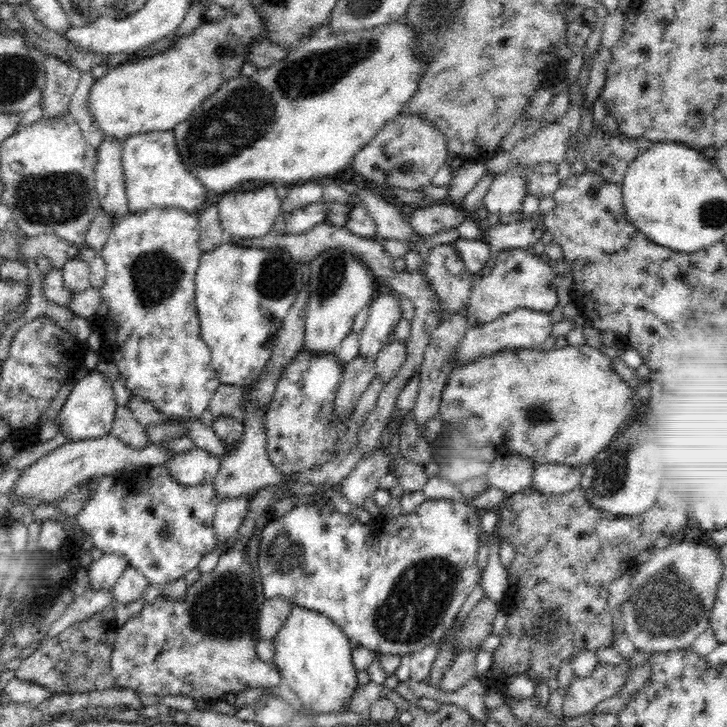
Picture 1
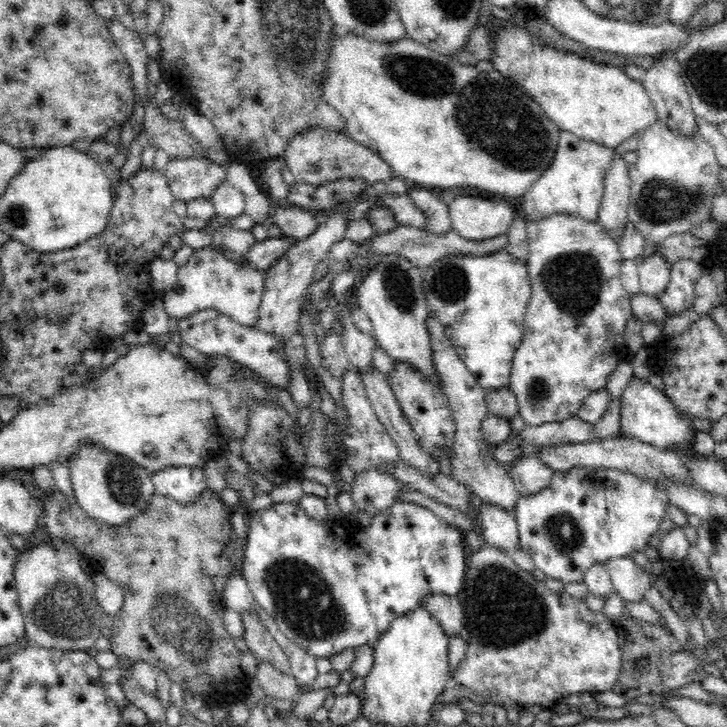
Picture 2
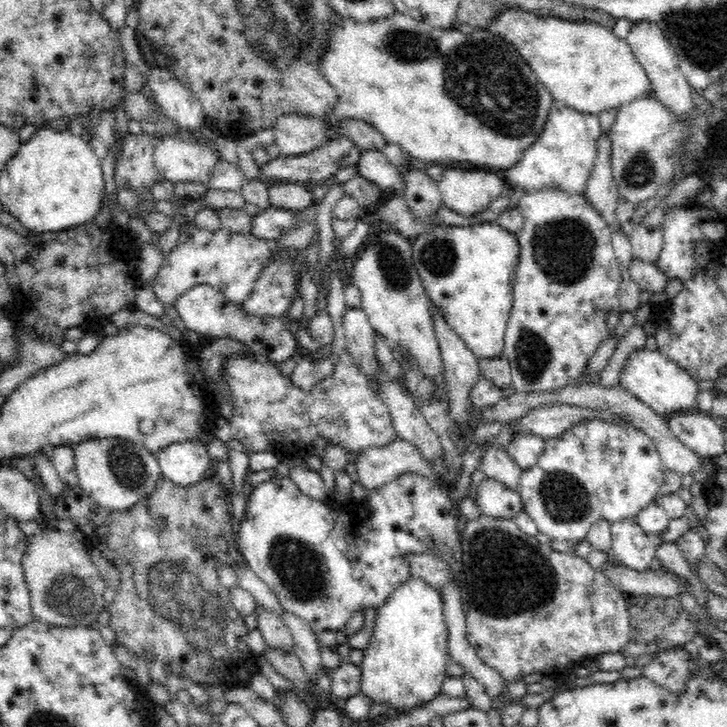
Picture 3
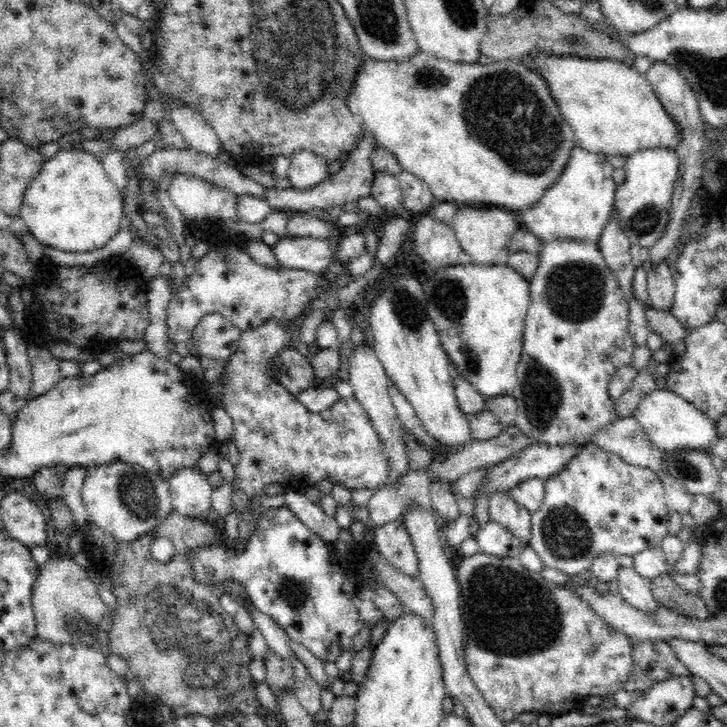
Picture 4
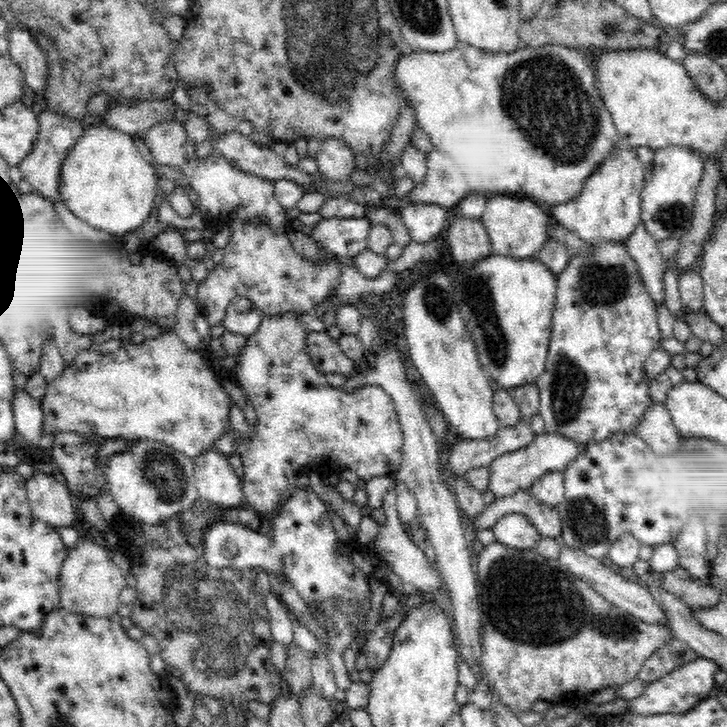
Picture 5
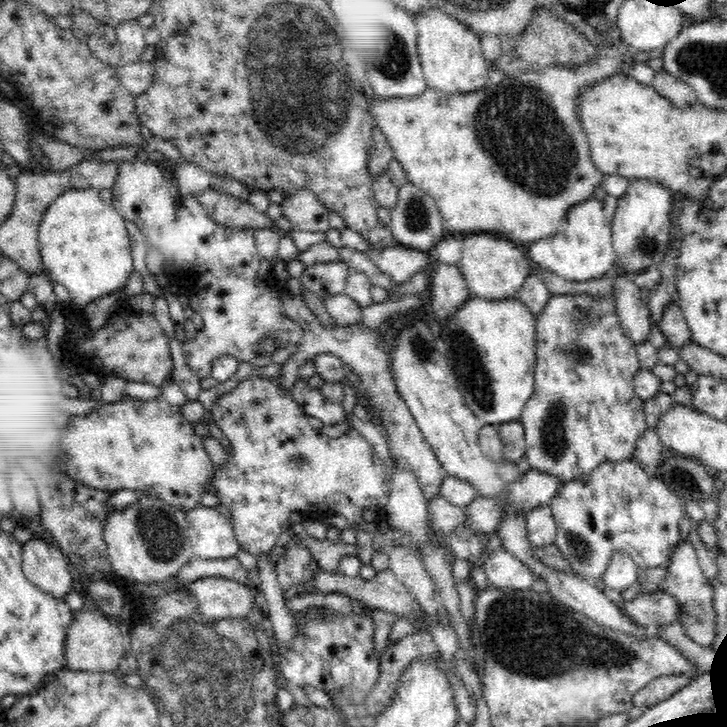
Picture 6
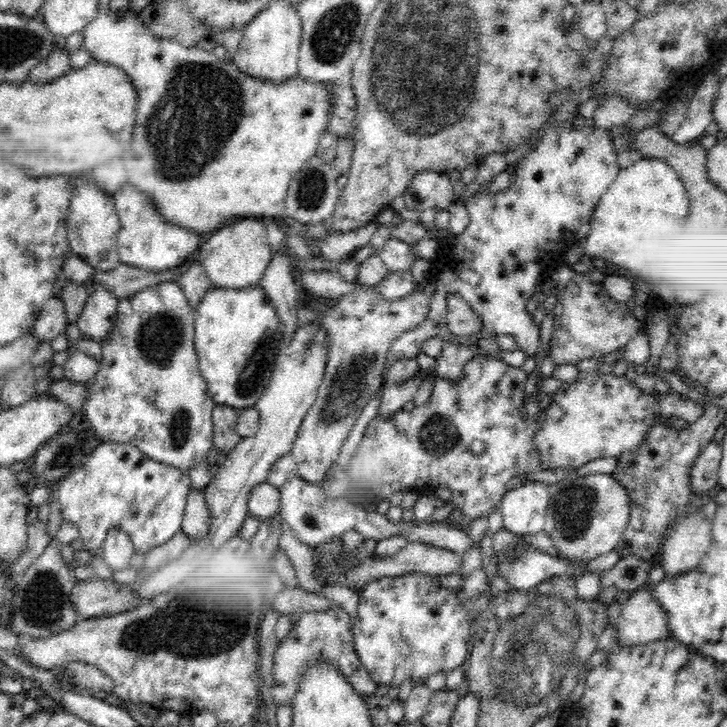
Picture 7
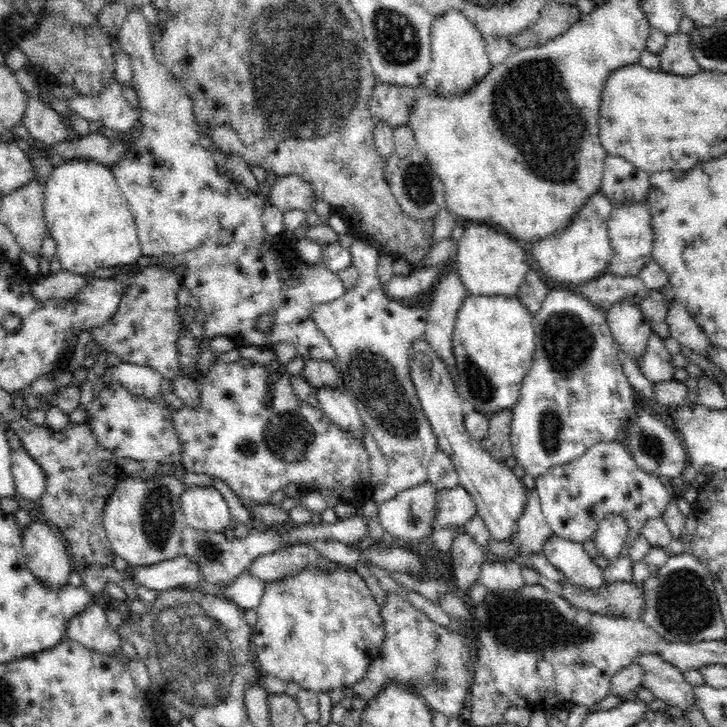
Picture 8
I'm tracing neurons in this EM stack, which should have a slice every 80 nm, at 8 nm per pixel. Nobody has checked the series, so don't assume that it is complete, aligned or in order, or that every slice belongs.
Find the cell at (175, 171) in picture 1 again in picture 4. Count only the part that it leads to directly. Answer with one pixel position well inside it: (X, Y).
(576, 207)

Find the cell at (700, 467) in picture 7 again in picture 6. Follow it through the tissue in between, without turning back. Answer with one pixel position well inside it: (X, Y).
(22, 489)

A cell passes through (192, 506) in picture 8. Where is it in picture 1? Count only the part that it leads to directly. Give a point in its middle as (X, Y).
(552, 479)

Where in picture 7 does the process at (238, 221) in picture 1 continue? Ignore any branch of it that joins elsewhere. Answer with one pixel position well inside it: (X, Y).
(236, 256)

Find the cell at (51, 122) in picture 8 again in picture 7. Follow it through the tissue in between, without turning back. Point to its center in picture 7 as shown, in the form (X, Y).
(699, 115)

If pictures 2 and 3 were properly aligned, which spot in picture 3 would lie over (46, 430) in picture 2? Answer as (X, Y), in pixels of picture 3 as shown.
(41, 410)

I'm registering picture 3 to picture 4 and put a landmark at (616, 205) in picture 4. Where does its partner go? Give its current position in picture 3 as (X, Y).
(603, 167)

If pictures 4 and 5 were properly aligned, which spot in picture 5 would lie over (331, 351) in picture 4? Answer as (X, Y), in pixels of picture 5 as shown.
(356, 332)

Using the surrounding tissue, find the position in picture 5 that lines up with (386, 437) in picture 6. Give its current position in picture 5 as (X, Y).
(401, 397)

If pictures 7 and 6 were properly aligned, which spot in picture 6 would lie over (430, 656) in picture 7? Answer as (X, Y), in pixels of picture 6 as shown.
(312, 681)

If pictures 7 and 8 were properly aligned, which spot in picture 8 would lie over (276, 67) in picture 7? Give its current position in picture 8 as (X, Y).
(450, 67)

